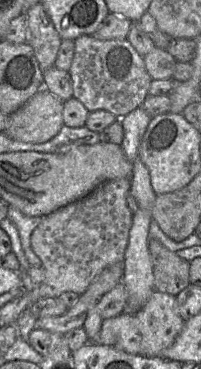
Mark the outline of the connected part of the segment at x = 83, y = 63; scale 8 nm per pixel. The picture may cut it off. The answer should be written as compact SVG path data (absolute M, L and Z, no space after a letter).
M81 35L74 44L74 57L68 71L73 97L89 112L106 110L121 119L142 106L153 79L146 69L144 56L127 39L100 40L93 35Z

